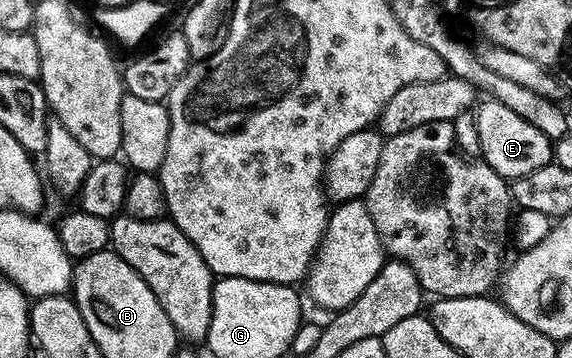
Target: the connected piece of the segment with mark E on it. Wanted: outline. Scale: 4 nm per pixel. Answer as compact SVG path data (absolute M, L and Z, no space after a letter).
M493 99L484 100L482 106L477 106L474 114L476 121L476 128L479 131L479 143L482 148L481 160L487 163L501 175L507 179L515 177L523 177L532 171L536 171L540 167L551 164L554 156L554 147L552 140L539 127L534 127L532 123L528 123L526 119L522 119L520 115L512 111L511 108L506 107L504 103L500 103Z

